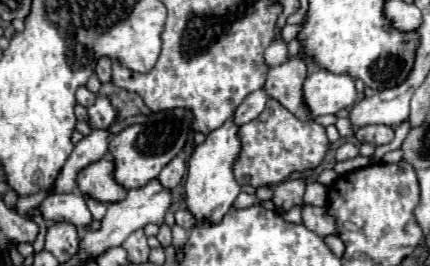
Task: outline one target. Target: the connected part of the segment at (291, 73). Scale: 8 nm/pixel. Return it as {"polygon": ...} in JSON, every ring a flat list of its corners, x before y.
{"polygon":[[290,56,282,66,272,68,266,78,266,92,270,98,278,100,284,108,302,120,308,120,308,110,302,104,302,82,308,74,306,60,302,56]]}

